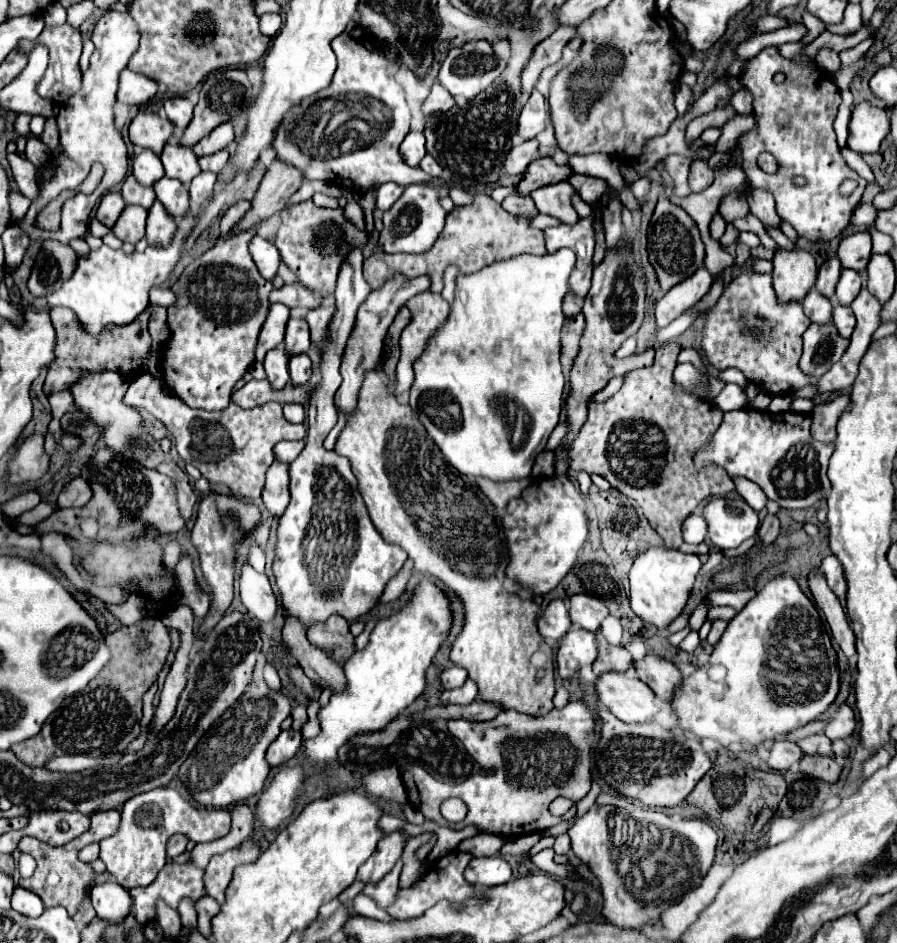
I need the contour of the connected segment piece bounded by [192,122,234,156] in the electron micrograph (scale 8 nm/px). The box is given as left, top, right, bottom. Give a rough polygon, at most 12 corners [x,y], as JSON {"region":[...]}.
{"region":[[234,124],[214,128],[192,150],[206,156],[234,140]]}

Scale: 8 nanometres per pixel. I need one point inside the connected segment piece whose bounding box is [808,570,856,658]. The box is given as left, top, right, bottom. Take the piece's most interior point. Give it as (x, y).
(829, 604)

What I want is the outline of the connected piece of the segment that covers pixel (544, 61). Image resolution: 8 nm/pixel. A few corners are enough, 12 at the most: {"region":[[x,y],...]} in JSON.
{"region":[[558,26],[542,40],[522,72],[522,88],[534,90],[540,72],[560,60],[576,26]]}

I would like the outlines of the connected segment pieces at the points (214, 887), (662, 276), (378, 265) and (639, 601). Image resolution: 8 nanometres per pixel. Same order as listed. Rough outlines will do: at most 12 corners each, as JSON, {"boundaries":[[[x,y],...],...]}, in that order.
{"boundaries":[[[254,840],[244,848],[212,856],[206,866],[206,892],[218,904],[226,900],[232,872],[260,856]],[[666,196],[646,250],[664,292],[704,264],[696,222]],[[490,196],[456,206],[428,252],[374,252],[364,260],[372,290],[392,272],[476,272],[498,258],[544,256],[544,234]],[[666,546],[630,570],[636,616],[664,630],[682,614],[702,562]]]}

